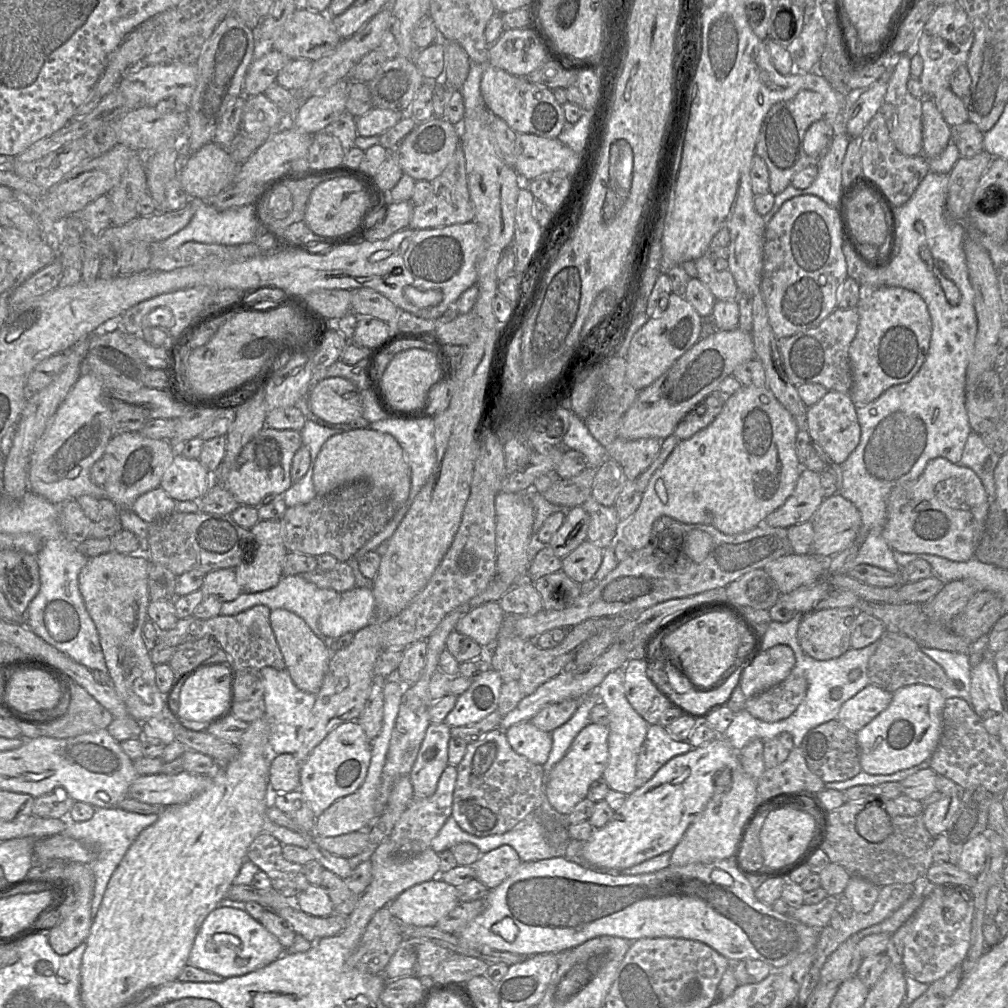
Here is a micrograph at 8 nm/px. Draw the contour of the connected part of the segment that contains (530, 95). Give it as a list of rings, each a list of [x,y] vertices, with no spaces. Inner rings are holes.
[[[488,63],[481,65],[484,70],[480,90],[489,111],[503,119],[516,133],[534,134],[544,138],[557,138],[562,133],[567,124],[565,113],[551,89]]]

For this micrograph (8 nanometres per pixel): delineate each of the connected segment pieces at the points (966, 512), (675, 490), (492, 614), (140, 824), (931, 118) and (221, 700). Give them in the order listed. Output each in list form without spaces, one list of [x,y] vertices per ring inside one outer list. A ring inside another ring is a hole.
[[[934,458],[916,480],[891,490],[883,537],[893,550],[901,553],[933,554],[955,562],[966,562],[975,558],[989,500],[973,470],[945,458]]]
[[[741,386],[738,391],[725,398],[721,412],[711,424],[695,433],[691,438],[681,440],[676,445],[664,464],[657,469],[650,478],[642,495],[639,507],[630,519],[621,525],[619,537],[617,539],[621,539],[632,551],[644,548],[651,541],[651,532],[654,522],[662,516],[671,517],[684,524],[710,525],[727,535],[744,533],[759,526],[771,512],[785,503],[795,489],[797,480],[803,469],[796,453],[796,436],[798,431],[797,423],[792,415],[783,407],[767,387],[758,388],[755,386]]]
[[[497,601],[484,603],[463,615],[454,630],[472,638],[484,649],[491,649],[504,619]]]
[[[95,807],[93,816],[86,821],[76,822],[66,817],[66,828],[63,834],[81,842],[94,853],[94,859],[89,863],[95,878],[94,892],[91,902],[92,918],[96,915],[107,884],[114,870],[125,853],[142,830],[158,820],[158,814],[140,814],[123,810],[122,808]]]
[[[932,98],[923,99],[922,126],[922,155],[931,160],[945,149],[951,137],[951,126],[946,123]]]
[[[217,665],[204,667],[184,680],[180,689],[178,714],[196,731],[204,721],[220,713],[229,698],[229,670]]]

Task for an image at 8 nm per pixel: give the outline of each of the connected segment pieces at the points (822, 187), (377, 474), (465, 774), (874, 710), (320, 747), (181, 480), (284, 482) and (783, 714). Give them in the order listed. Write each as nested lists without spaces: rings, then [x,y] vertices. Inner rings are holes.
[[[846,131],[833,135],[825,156],[816,166],[818,174],[812,185],[806,189],[797,189],[789,185],[784,191],[775,195],[772,209],[762,216],[765,224],[770,222],[785,201],[795,196],[815,195],[834,208],[842,188],[842,164],[850,140]]]
[[[358,428],[335,434],[323,444],[313,470],[317,495],[329,494],[350,483],[364,481],[383,491],[395,506],[401,508],[407,501],[411,486],[411,471],[399,442],[389,433]]]
[[[498,727],[480,739],[467,745],[466,753],[457,767],[457,779],[453,795],[452,817],[465,832],[485,837],[510,831],[528,814],[534,813],[546,830],[546,839],[556,850],[565,850],[570,843],[567,817],[558,813],[549,803],[544,793],[545,773],[543,765],[534,764],[517,754],[510,746],[505,731]]]
[[[868,684],[843,703],[837,720],[849,731],[857,733],[883,712],[891,701],[891,692]]]
[[[350,720],[335,727],[310,753],[307,760],[301,763],[299,790],[305,795],[315,815],[320,816],[339,798],[354,793],[364,782],[371,761],[372,741],[370,741],[358,720]]]
[[[176,451],[159,487],[174,501],[199,501],[212,484],[211,473],[199,459],[185,457]]]
[[[265,426],[244,446],[233,468],[228,473],[223,487],[234,496],[240,506],[258,507],[274,497],[281,497],[293,483],[290,476],[292,460],[301,445],[300,431]]]
[[[790,675],[778,685],[747,698],[745,709],[764,722],[777,722],[791,716],[802,702],[807,691],[803,676]]]

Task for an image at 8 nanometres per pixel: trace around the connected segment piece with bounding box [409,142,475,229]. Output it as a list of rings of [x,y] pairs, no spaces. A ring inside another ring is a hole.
[[[460,145],[444,171],[431,181],[432,190],[421,205],[414,205],[409,223],[411,229],[442,228],[474,221],[475,211],[470,199],[465,155]]]

